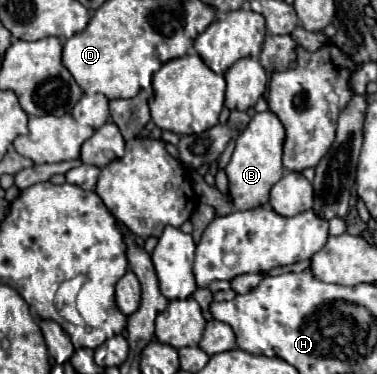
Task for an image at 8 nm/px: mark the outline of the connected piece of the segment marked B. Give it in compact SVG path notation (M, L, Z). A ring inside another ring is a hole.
M269 110L255 114L247 124L247 128L239 134L233 156L225 168L225 174L229 178L229 196L237 210L241 212L253 210L257 206L267 204L271 186L283 176L283 166L281 166L283 140L285 140L283 124Z

